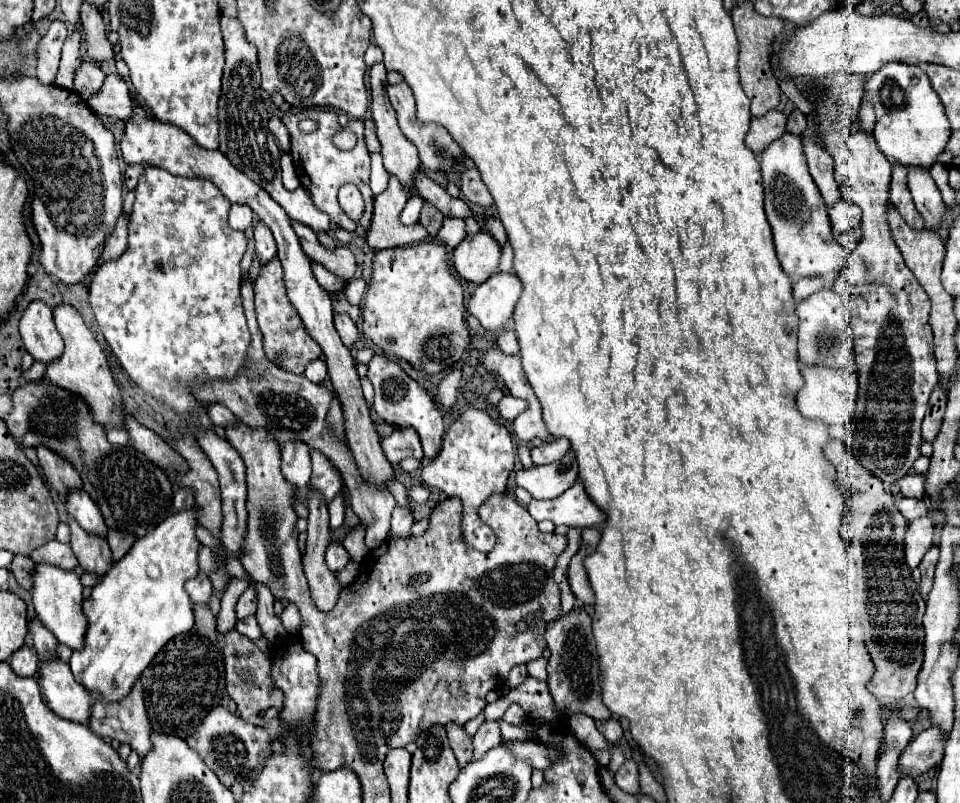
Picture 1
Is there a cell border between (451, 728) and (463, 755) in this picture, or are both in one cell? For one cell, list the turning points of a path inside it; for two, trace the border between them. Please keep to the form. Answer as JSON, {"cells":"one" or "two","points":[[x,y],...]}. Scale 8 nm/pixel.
{"cells":"one","points":[[458,742]]}

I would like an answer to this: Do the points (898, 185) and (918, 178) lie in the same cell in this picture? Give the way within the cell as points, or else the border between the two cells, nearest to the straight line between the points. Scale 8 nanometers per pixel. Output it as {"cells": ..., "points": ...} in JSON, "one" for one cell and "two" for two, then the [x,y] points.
{"cells":"two","points":[[907,169],[909,191],[913,196],[913,201],[915,202],[915,205],[917,206],[919,213],[921,213],[921,215],[923,216],[924,230]]}

